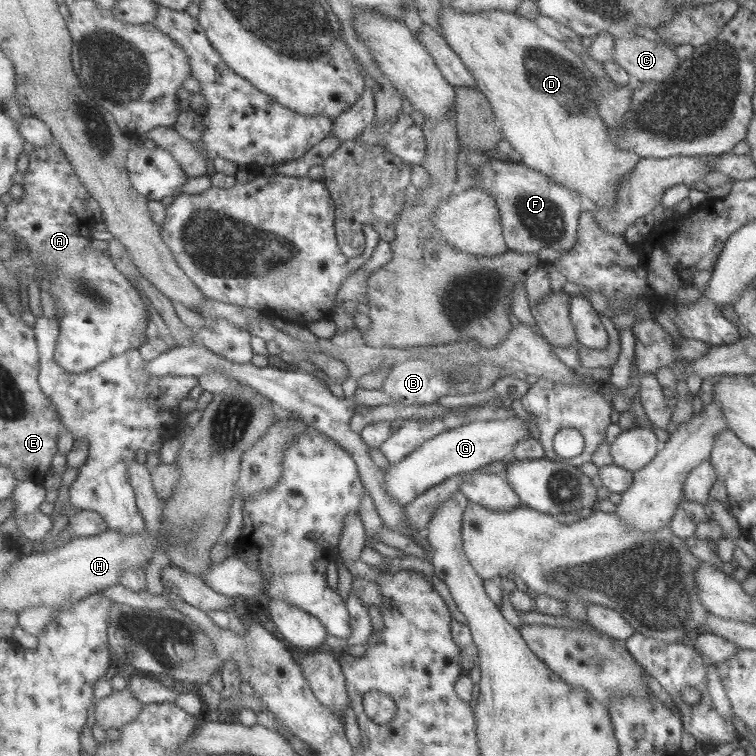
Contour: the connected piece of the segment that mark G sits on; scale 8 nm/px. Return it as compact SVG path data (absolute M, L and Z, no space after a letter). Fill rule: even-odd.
M517 416L503 418L503 420L477 420L477 422L443 432L427 440L409 457L405 457L397 464L391 464L386 469L387 492L401 506L406 507L429 488L443 484L445 480L457 474L488 468L493 462L511 456L517 442L521 442L527 436L529 436L527 423Z

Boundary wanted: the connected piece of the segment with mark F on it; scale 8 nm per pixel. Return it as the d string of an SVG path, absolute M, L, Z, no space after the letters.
M498 157L490 158L489 163L483 165L476 174L477 182L473 187L481 188L491 194L500 210L501 224L508 250L515 250L521 254L531 254L541 248L553 250L569 250L576 242L578 216L581 214L579 196L575 191L554 184L547 176L523 166L521 163L500 161Z

